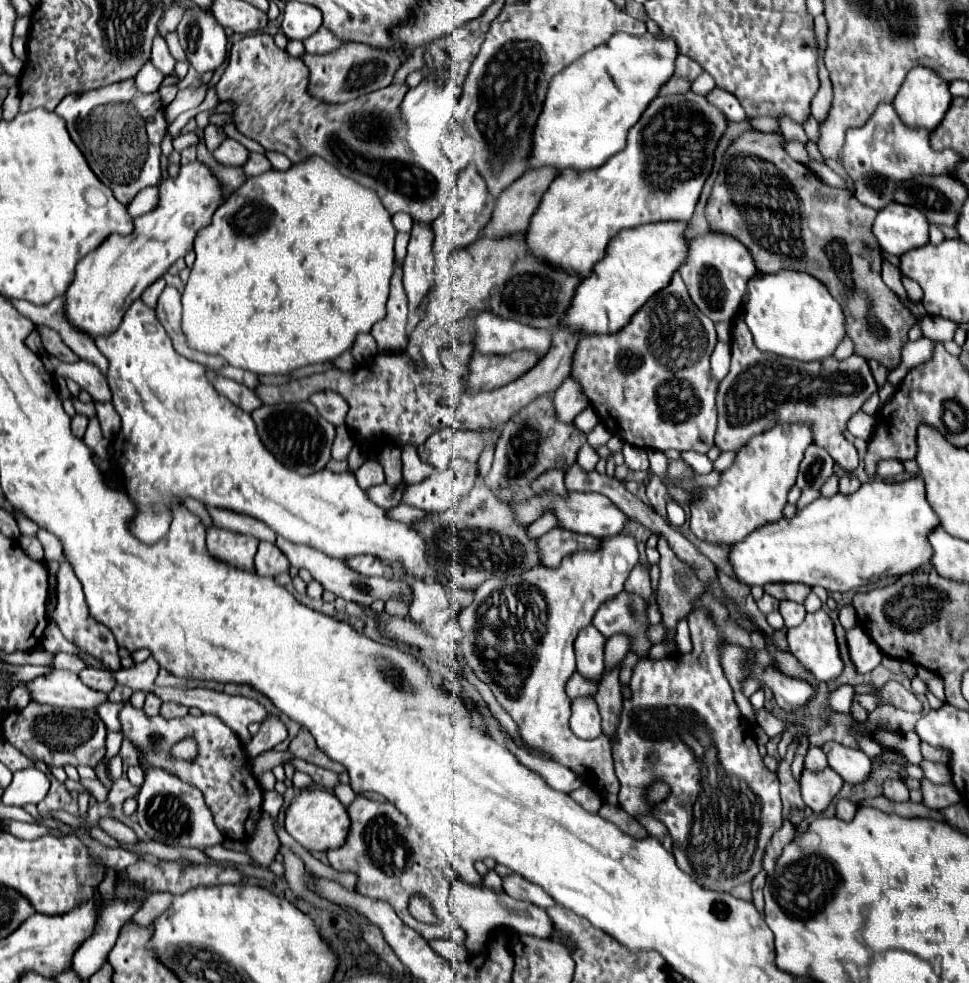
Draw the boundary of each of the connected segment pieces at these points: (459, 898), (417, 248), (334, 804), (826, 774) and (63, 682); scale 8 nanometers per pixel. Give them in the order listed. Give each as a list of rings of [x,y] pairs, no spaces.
[[[460,878],[452,882],[450,892],[450,912],[460,922],[462,930],[466,932],[466,948],[468,952],[476,954],[484,948],[486,936],[490,930],[498,926],[508,926],[518,934],[528,934],[536,938],[550,938],[552,936],[552,922],[542,908],[532,908],[530,904],[520,904],[520,900],[512,900],[504,892],[494,892],[488,886],[470,886]]]
[[[414,222],[408,242],[408,254],[404,258],[404,288],[410,300],[410,306],[418,306],[424,300],[428,288],[432,288],[432,242],[434,232],[428,224]]]
[[[302,790],[292,804],[286,810],[284,826],[288,834],[300,842],[306,850],[318,850],[326,852],[332,848],[340,848],[350,832],[350,818],[346,814],[346,808],[340,804],[340,800],[326,790]]]
[[[832,768],[814,772],[814,770],[804,770],[800,778],[800,788],[802,788],[802,800],[806,802],[808,808],[812,808],[816,814],[828,808],[832,798],[840,792],[844,780],[840,774],[836,774]]]
[[[52,670],[46,676],[34,678],[28,682],[28,690],[32,700],[60,708],[96,710],[100,704],[108,702],[108,694],[88,688],[78,674],[64,670]]]

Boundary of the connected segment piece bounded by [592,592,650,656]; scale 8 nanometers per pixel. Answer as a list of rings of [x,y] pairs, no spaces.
[[[620,592],[616,598],[608,600],[594,614],[592,624],[608,638],[616,632],[626,632],[634,636],[632,650],[646,656],[650,642],[644,638],[644,630],[648,626],[648,618],[644,614],[646,602],[640,596],[632,596],[628,592]]]

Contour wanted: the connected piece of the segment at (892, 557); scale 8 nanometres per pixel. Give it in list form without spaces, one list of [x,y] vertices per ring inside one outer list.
[[[920,476],[894,484],[884,480],[868,480],[854,494],[834,494],[832,498],[820,496],[806,508],[798,510],[790,520],[780,518],[756,528],[744,540],[732,544],[728,562],[734,570],[734,576],[746,586],[802,582],[808,586],[822,586],[828,592],[848,592],[882,576],[904,576],[928,564],[932,560],[932,546],[928,536],[938,526],[940,518],[926,500],[924,480]]]

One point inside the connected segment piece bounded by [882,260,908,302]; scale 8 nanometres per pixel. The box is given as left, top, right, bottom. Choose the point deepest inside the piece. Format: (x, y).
(890, 274)

